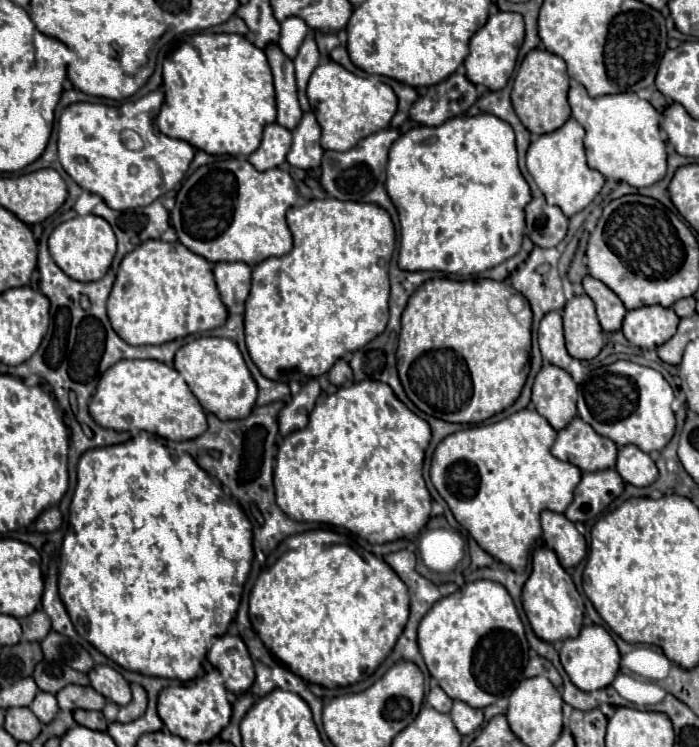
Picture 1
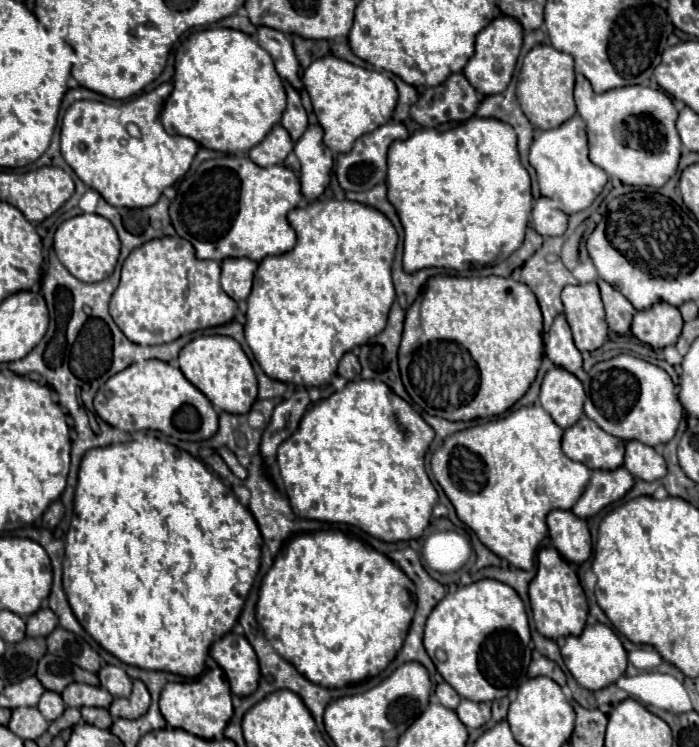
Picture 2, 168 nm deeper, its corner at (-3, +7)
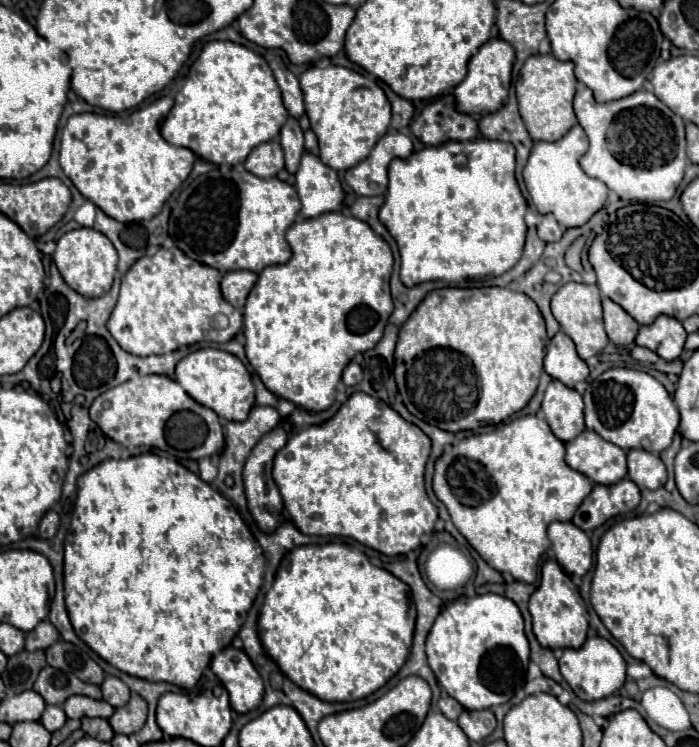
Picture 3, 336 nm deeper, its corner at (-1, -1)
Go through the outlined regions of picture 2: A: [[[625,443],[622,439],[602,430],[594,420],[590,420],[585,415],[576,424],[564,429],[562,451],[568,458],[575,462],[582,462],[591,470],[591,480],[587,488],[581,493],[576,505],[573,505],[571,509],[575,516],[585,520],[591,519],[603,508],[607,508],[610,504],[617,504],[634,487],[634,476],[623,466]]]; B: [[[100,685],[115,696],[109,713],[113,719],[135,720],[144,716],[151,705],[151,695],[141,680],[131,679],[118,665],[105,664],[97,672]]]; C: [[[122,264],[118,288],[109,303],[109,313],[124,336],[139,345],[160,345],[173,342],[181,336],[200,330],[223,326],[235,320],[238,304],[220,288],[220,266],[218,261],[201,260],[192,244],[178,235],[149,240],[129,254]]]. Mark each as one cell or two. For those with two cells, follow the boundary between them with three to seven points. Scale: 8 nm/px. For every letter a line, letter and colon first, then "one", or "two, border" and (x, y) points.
A: two, border (622, 466), (611, 469), (595, 468), (591, 470)
B: two, border (133, 679), (130, 693), (115, 697)
C: one

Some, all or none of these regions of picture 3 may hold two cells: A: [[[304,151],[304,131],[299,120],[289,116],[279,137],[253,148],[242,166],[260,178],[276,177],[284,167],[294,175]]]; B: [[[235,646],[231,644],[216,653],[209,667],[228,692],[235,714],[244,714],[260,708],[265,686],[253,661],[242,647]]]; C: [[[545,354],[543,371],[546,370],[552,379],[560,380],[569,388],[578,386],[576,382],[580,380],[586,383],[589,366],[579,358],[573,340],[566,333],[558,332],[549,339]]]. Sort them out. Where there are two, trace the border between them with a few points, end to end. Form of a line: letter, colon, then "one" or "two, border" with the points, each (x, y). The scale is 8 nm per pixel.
A: two, border (278, 138), (283, 152), (285, 166)
B: one
C: one

